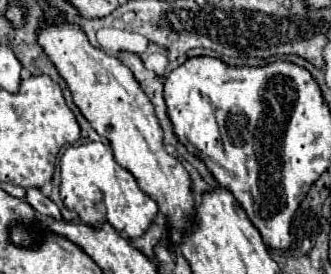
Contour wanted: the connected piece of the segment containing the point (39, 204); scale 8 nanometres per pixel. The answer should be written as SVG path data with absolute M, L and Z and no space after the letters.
M28 188L26 190L26 202L42 216L52 216L52 218L60 218L60 212L58 212L58 206L46 198L38 188Z

